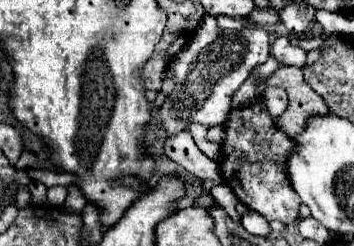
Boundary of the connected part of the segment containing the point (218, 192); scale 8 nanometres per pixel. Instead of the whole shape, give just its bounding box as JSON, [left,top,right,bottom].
[211,183,241,221]

